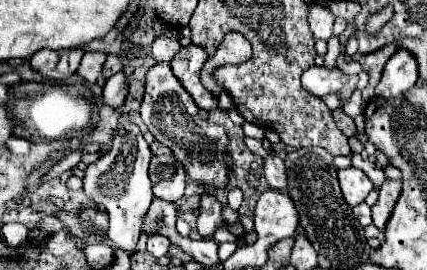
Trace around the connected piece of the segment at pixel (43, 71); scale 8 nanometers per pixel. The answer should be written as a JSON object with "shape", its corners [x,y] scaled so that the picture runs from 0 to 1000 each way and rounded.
{"shape":[[[164,181],[164,189],[89,189],[75,219],[70,241],[84,270],[112,285],[112,293],[159,293],[164,278],[178,270],[187,219],[192,219],[192,181]]]}

